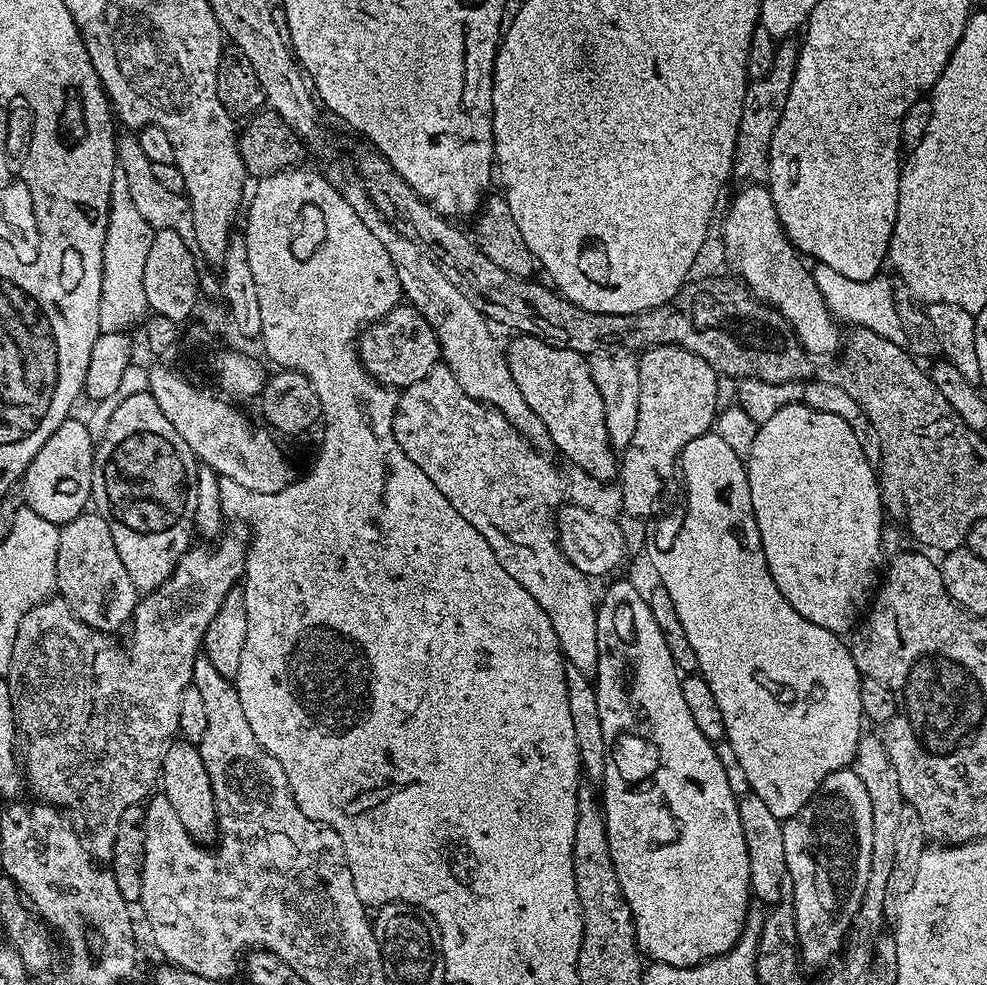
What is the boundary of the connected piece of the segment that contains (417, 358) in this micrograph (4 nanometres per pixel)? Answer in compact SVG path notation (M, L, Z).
M407 302L391 308L387 317L369 324L358 337L360 362L372 379L393 390L414 386L418 378L426 378L430 370L441 363L439 340L426 318Z

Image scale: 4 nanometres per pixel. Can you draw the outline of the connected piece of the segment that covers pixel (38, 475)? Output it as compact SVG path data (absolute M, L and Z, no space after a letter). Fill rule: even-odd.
M83 419L63 420L58 430L46 438L22 477L23 503L32 511L35 519L63 526L85 512L92 498L93 451L94 438L89 434Z

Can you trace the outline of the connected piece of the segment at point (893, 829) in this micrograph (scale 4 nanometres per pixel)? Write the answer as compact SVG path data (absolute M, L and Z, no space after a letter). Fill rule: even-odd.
M861 735L856 747L856 758L854 761L856 773L866 782L866 794L870 794L870 806L874 814L874 850L870 850L870 878L866 878L866 894L862 894L862 906L858 910L860 920L864 920L864 932L877 932L880 936L885 935L886 917L884 908L887 906L886 890L893 883L892 871L896 868L896 852L898 845L894 842L894 837L898 831L898 822L902 822L902 814L906 810L904 795L898 786L898 774L894 771L894 762L890 762L890 754L886 754L886 746L879 735Z

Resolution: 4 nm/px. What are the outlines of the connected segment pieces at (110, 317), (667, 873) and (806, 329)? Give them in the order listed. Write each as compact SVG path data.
M117 170L114 174L114 182L110 186L106 242L102 254L102 298L98 302L98 322L101 332L128 332L136 323L137 327L145 319L149 306L146 302L146 290L142 286L142 274L146 274L146 257L150 255L153 231L153 228L146 222L146 218L138 214L130 198L130 189L126 186L126 174Z
M616 580L604 596L599 597L596 610L598 630L598 666L594 673L594 683L598 694L598 718L602 718L602 738L606 742L606 766L602 781L602 807L606 834L610 846L610 858L614 858L614 874L618 874L618 886L622 886L622 894L626 898L626 906L630 906L632 921L636 927L636 947L649 961L657 964L669 964L679 968L689 968L713 960L716 956L724 956L738 942L744 932L744 925L749 919L748 900L750 901L750 854L746 850L746 834L742 834L742 818L738 818L738 797L730 790L730 782L726 778L726 770L722 762L718 762L716 744L698 730L690 709L686 707L686 698L682 698L682 676L676 667L674 658L670 658L670 650L666 646L666 638L662 638L662 630L658 630L658 622L654 622L654 614L650 614L650 606L645 593L639 592L628 580Z
M752 182L742 187L744 188L733 198L724 218L724 256L728 259L729 266L737 272L733 273L757 300L777 309L809 355L824 356L832 353L835 355L842 344L842 332L840 336L837 328L839 325L820 294L811 269L804 266L803 262L805 263L805 261L799 256L784 232L781 220L778 218L777 207L774 206L773 196L767 185Z

